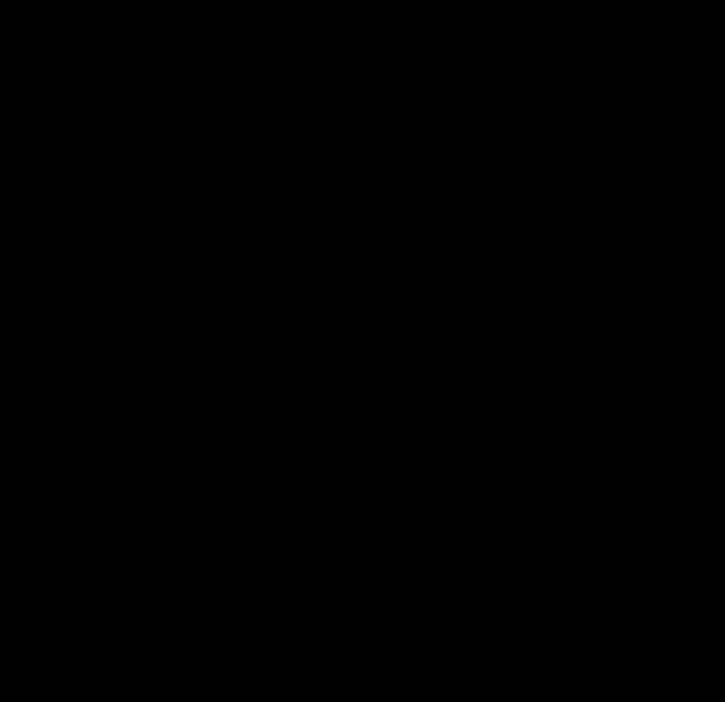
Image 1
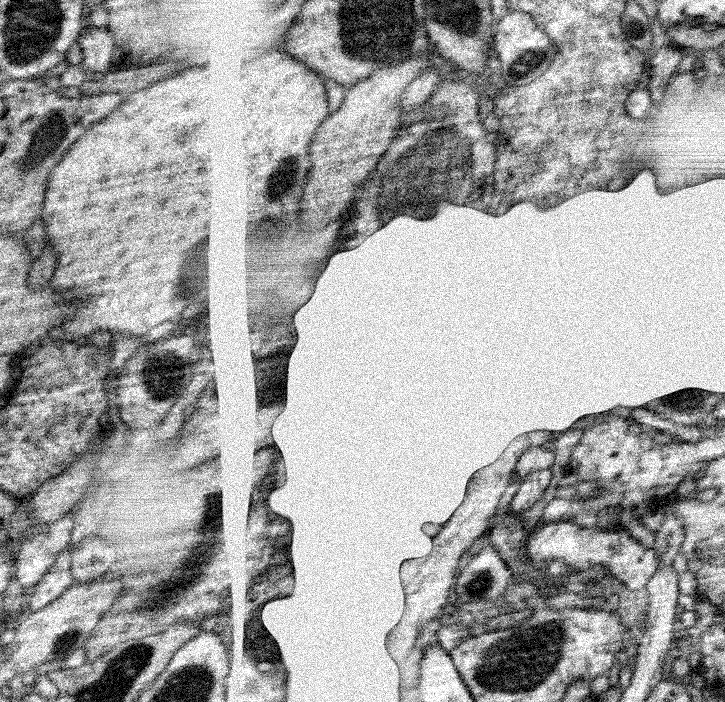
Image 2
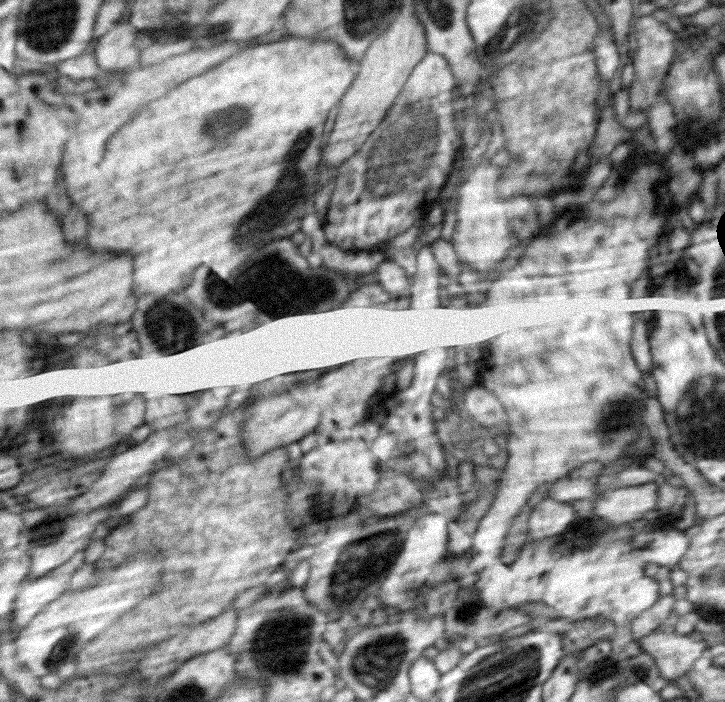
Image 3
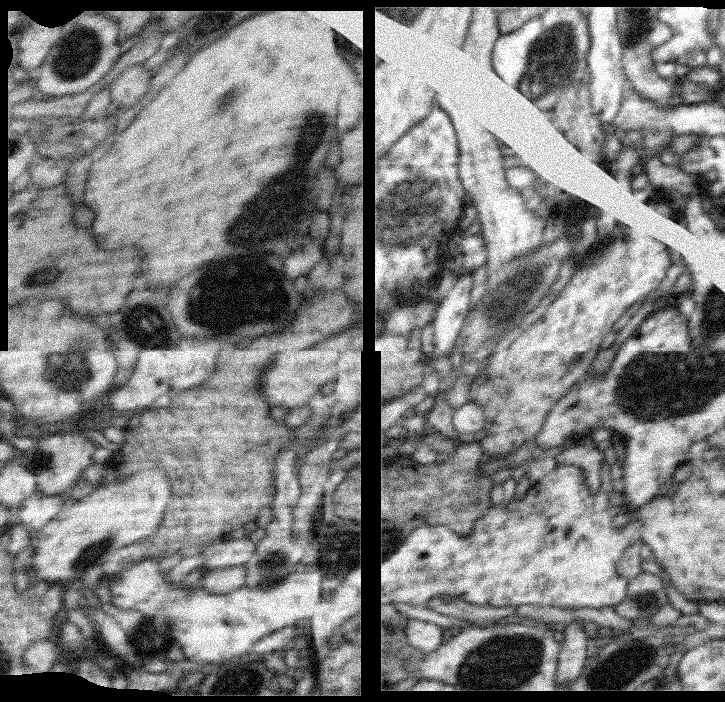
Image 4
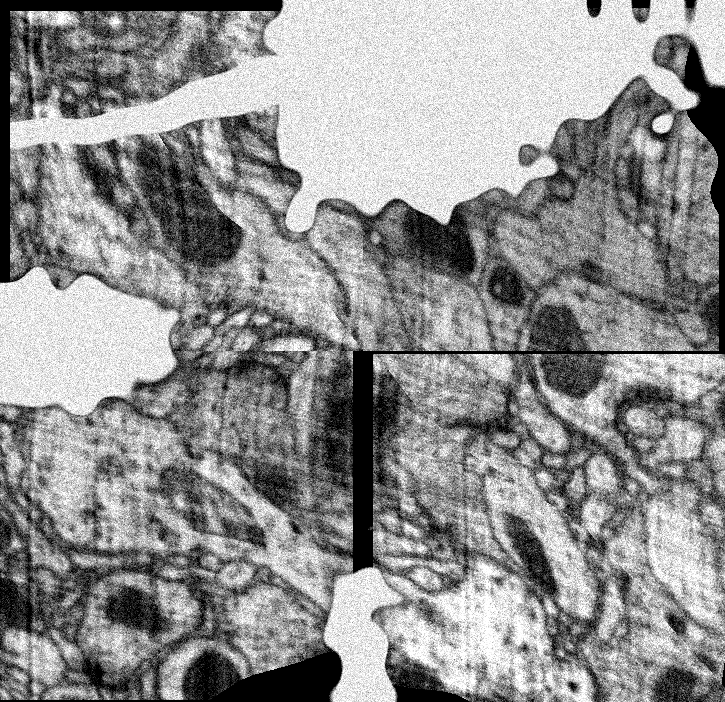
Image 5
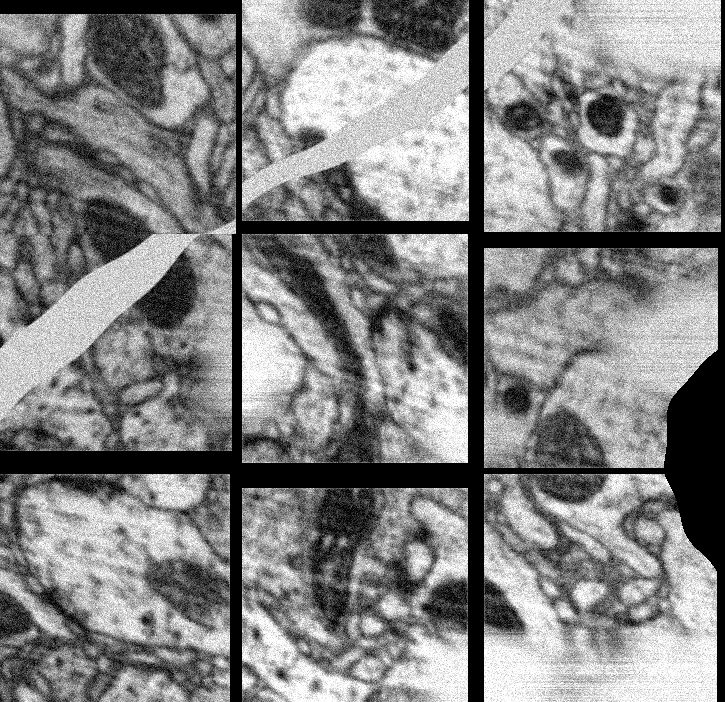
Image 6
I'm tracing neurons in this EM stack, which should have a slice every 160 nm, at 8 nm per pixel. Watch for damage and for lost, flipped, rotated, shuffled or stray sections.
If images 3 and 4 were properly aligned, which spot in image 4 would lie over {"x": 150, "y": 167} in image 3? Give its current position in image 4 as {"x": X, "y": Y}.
{"x": 137, "y": 166}

